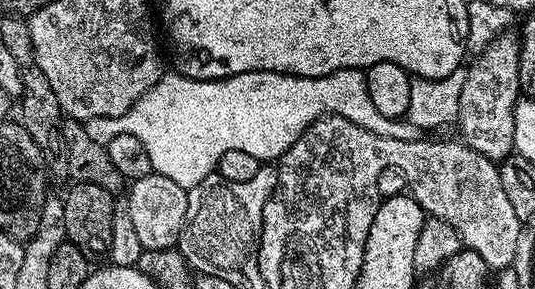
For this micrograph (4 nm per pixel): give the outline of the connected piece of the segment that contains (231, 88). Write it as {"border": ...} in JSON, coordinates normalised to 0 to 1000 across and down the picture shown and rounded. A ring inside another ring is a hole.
{"border":[[[475,242],[406,277],[368,277],[333,249],[312,249],[293,277],[293,291],[286,291],[286,304],[279,304],[279,318],[271,318],[271,332],[252,349],[241,388],[202,408],[166,408],[159,433],[166,474],[194,498],[211,484],[211,471],[256,471],[256,484],[271,498],[271,526],[279,526],[288,599],[316,609],[316,623],[355,651],[376,637],[376,623],[383,623],[393,602],[404,599],[421,526],[465,526],[465,540],[480,540],[492,567],[527,547],[533,522],[548,512],[548,498],[555,498],[559,474],[594,408],[607,408],[615,394],[660,415],[660,429],[675,429],[675,443],[695,450],[712,471],[757,478],[764,464],[759,419],[705,388],[703,363],[692,343],[686,260],[677,242],[632,242],[598,270],[564,270],[546,256]]]}

